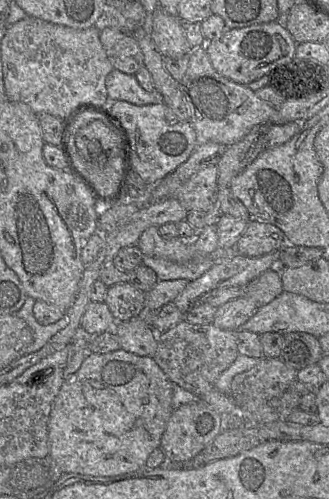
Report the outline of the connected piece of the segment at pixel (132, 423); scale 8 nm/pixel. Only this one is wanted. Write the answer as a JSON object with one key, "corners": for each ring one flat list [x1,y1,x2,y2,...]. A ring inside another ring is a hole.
{"corners":[[123,349,106,354,89,353,82,362,79,370,63,381,56,396,49,416,48,440,49,457,57,464,62,473,77,473,87,476,117,476,138,471,145,467,146,460,151,452,160,446,161,437,165,431,168,420,174,411,172,406,173,383,149,356,139,356]]}

